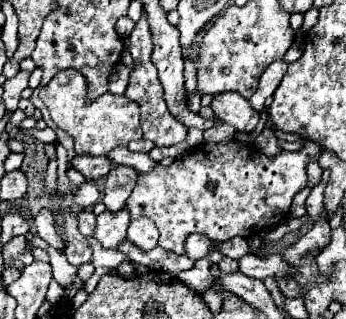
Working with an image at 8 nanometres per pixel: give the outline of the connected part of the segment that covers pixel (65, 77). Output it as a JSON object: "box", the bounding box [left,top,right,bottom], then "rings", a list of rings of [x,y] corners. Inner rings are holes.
{"box":[41,70,143,156],"rings":[[[65,70],[57,74],[47,86],[41,88],[41,100],[51,112],[53,122],[69,132],[75,138],[75,152],[77,154],[91,154],[91,156],[105,156],[117,146],[127,146],[131,140],[139,140],[143,136],[139,126],[139,108],[127,96],[113,96],[105,94],[97,98],[93,104],[85,104],[87,84],[81,74],[75,70]]]}

